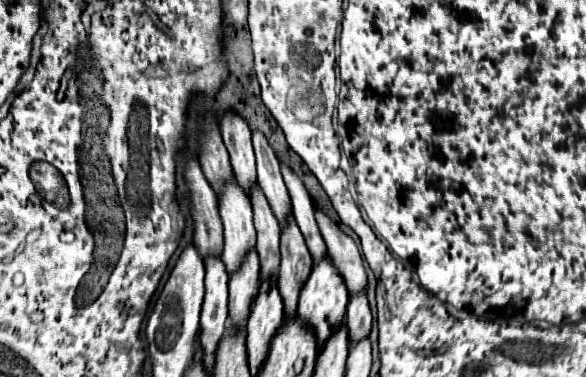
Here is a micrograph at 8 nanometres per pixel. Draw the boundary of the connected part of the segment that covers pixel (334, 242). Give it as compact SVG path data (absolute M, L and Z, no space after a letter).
M316 213L316 221L322 233L322 239L328 247L328 259L334 267L342 273L342 279L346 281L348 293L362 293L366 289L366 271L364 271L364 259L360 255L360 249L356 243L340 231L338 223L334 223L326 213Z

